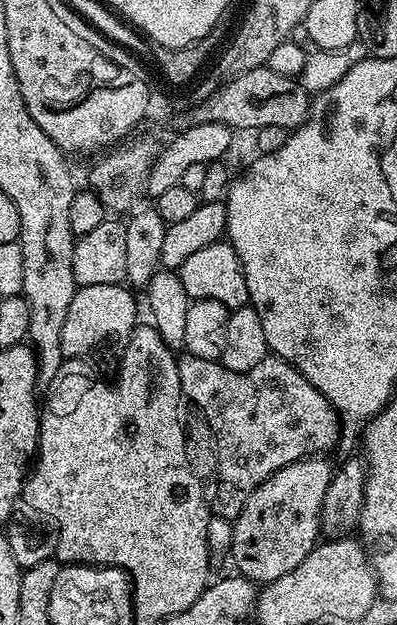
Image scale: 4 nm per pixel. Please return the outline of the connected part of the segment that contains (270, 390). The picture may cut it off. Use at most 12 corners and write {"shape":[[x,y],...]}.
{"shape":[[185,353],[205,504],[235,520],[267,477],[343,435],[286,359]]}

